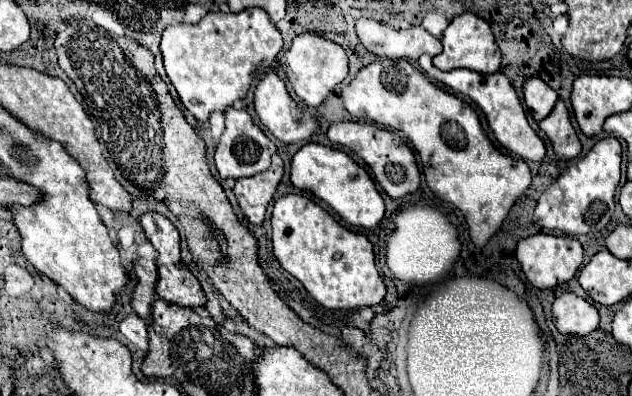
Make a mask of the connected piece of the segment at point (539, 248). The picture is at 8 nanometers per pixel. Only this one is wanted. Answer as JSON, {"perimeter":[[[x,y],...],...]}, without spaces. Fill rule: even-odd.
{"perimeter":[[[538,233],[538,235],[518,241],[518,249],[516,249],[516,259],[520,261],[524,275],[538,289],[550,289],[550,287],[556,287],[558,283],[570,281],[576,275],[578,267],[582,265],[582,257],[584,255],[582,255],[580,241],[566,235],[558,237],[558,235]]]}

